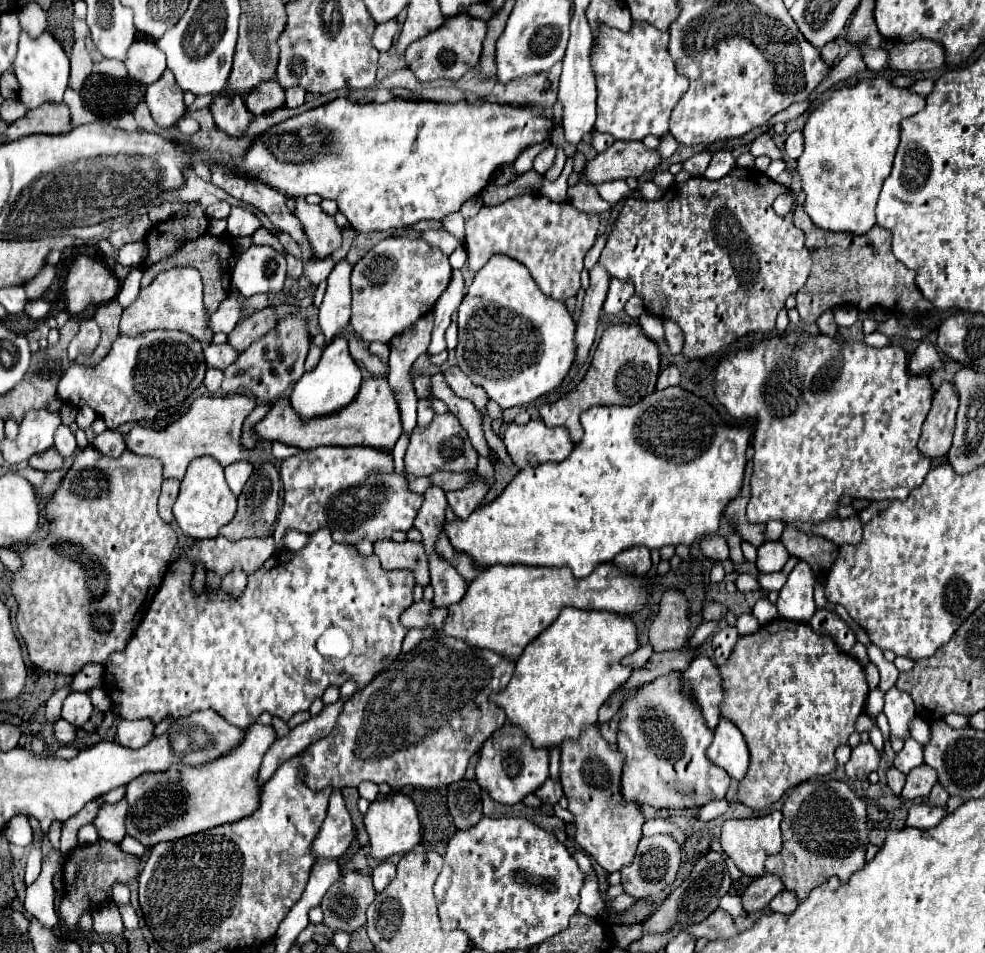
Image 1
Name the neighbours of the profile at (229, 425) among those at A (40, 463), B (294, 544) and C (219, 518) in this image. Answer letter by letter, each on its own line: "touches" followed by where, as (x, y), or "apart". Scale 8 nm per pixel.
A: apart
B: apart
C: touches (199, 457)

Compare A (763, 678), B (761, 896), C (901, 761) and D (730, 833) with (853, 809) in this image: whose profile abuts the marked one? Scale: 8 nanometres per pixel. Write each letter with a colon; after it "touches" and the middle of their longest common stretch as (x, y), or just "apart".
A: touches (802, 782)
B: touches (778, 877)
C: apart
D: touches (781, 843)

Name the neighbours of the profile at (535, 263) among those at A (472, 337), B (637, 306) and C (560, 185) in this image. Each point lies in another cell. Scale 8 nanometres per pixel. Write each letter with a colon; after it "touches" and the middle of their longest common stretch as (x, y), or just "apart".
A: touches (528, 271)
B: apart
C: touches (551, 199)

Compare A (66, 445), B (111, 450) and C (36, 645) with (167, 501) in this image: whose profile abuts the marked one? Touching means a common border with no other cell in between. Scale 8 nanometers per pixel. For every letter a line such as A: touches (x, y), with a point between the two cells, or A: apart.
A: apart
B: apart
C: touches (157, 505)

